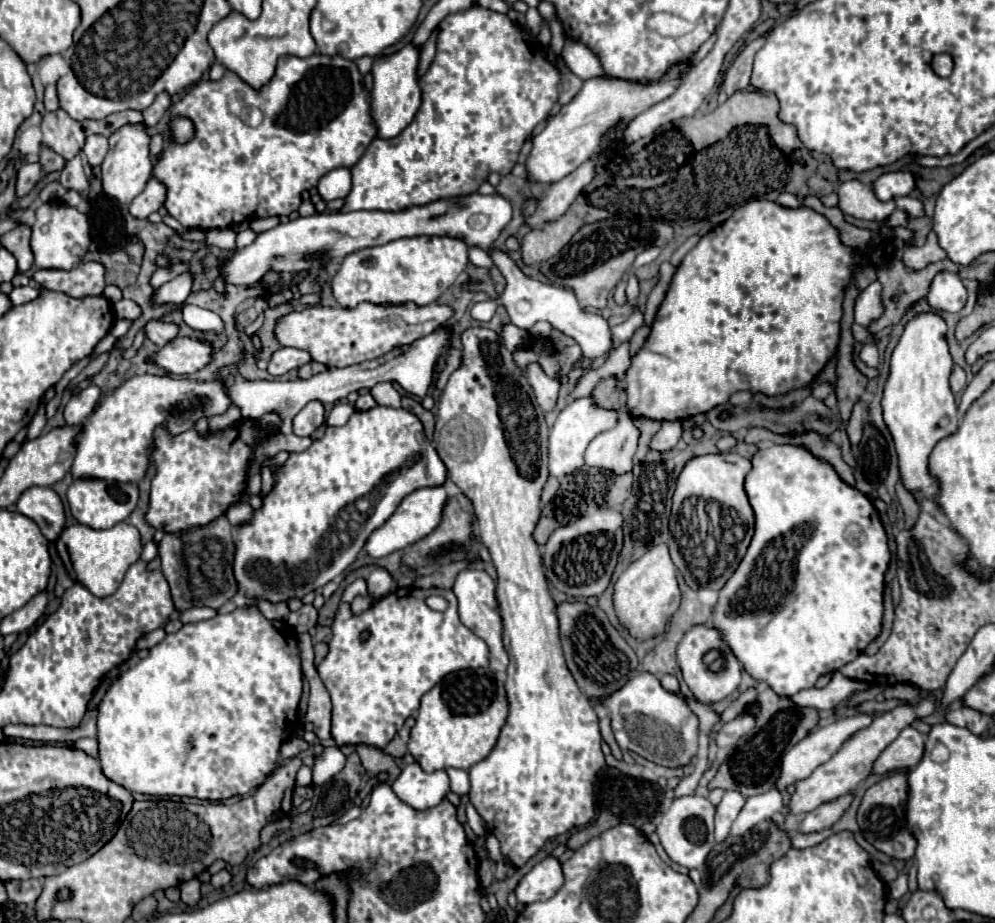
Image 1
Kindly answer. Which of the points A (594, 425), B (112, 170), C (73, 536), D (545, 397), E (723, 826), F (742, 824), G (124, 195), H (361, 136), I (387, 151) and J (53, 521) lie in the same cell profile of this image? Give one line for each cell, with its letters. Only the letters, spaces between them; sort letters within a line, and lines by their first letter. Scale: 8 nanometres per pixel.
A
B G
C
D
E
F
H
I
J

